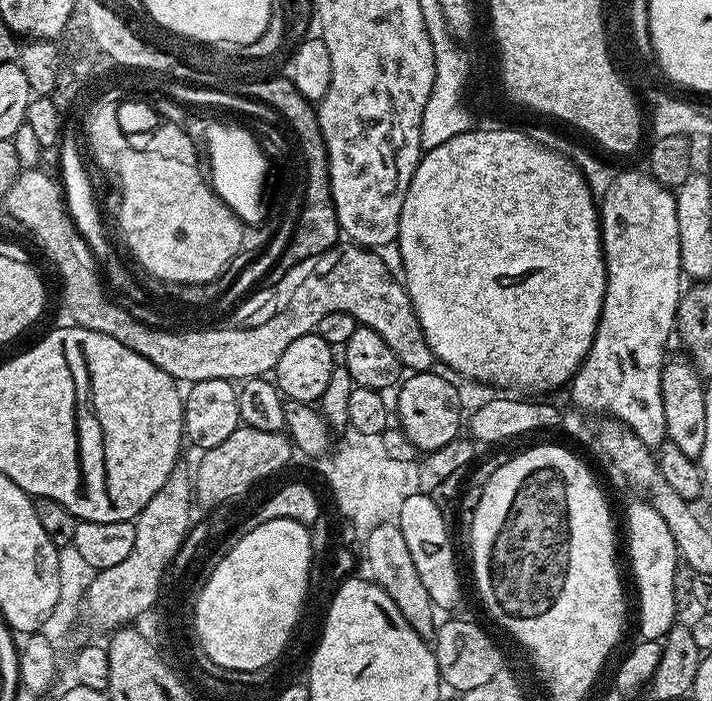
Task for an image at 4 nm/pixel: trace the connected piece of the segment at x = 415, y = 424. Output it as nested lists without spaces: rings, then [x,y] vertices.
[[[436,370],[412,372],[401,379],[395,393],[394,416],[400,419],[397,420],[398,427],[404,431],[406,438],[410,438],[410,442],[414,442],[416,449],[424,454],[446,446],[446,442],[457,439],[462,432],[460,392],[447,380],[449,377],[444,376],[439,376]]]

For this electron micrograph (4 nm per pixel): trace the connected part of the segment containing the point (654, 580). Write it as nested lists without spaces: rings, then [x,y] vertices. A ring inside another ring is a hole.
[[[643,499],[628,508],[628,556],[636,575],[636,592],[640,595],[640,636],[646,640],[660,640],[677,623],[678,611],[674,602],[674,574],[678,553],[670,526],[662,522],[662,514]]]

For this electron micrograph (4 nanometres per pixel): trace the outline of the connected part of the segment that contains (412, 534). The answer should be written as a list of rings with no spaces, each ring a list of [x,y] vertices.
[[[418,490],[402,502],[398,517],[402,538],[406,538],[410,558],[414,558],[414,566],[418,569],[418,578],[422,578],[426,594],[430,594],[433,605],[440,610],[452,608],[460,600],[460,572],[456,569],[456,552],[452,549],[452,536],[444,516],[445,509],[436,506],[429,493]]]

